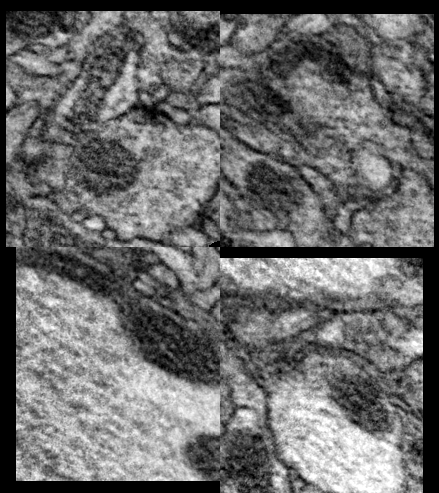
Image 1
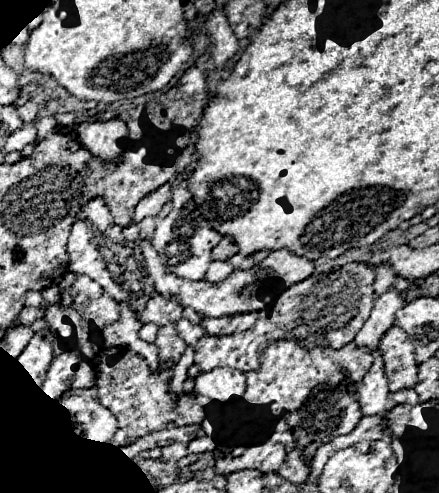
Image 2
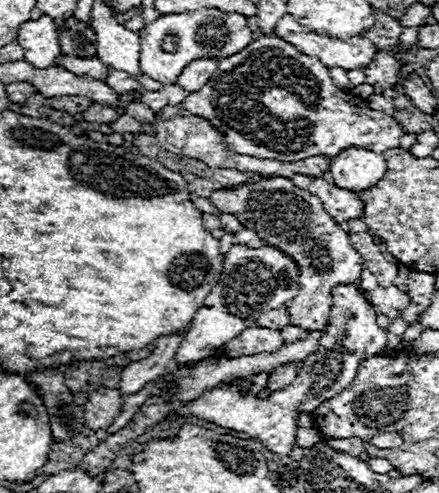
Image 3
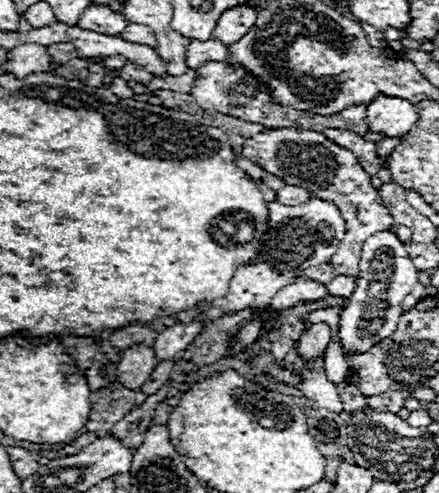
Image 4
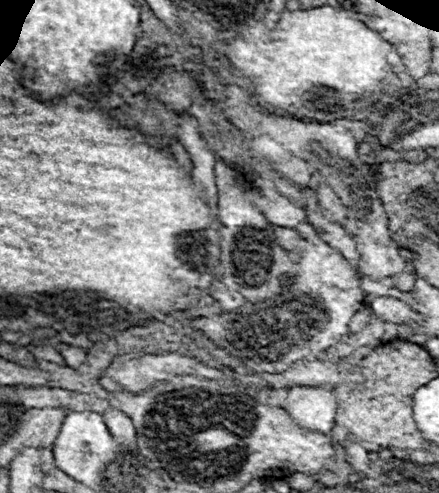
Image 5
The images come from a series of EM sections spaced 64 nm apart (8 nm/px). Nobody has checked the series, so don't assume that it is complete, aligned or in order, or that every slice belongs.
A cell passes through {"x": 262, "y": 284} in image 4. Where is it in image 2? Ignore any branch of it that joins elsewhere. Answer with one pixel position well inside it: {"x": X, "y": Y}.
{"x": 184, "y": 239}

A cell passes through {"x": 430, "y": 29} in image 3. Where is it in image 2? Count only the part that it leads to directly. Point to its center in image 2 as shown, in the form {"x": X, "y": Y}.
{"x": 242, "y": 487}

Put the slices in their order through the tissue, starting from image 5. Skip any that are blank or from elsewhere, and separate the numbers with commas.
5, 3, 4, 1, 2

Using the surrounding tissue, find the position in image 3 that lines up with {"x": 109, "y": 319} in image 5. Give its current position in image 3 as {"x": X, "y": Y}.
{"x": 139, "y": 174}

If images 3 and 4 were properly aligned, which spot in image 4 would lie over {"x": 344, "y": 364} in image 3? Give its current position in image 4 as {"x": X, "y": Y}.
{"x": 384, "y": 318}

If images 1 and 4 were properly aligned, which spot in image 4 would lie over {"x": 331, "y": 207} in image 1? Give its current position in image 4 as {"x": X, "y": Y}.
{"x": 362, "y": 159}

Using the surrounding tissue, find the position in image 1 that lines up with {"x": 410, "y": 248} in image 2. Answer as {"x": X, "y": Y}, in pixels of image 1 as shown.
{"x": 181, "y": 284}

